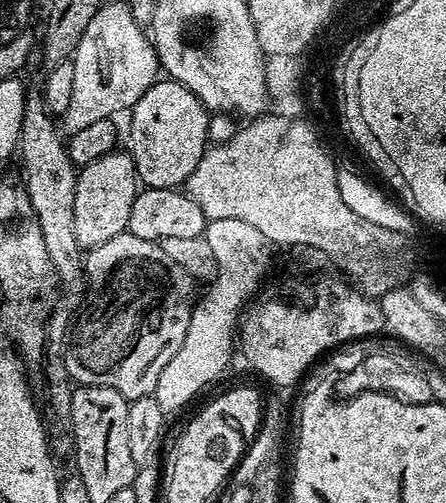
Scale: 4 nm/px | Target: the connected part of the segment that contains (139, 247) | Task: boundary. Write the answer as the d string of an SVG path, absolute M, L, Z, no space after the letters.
M126 232L111 236L107 244L99 244L99 248L84 255L79 275L81 299L77 302L77 311L74 309L71 314L67 349L63 355L65 367L74 383L115 388L119 396L130 400L147 398L152 395L155 384L159 384L163 367L171 361L175 352L179 352L179 348L183 348L189 327L190 303L185 303L181 299L184 297L167 285L151 254L149 259L145 250L148 250L146 242L139 240L139 236Z

